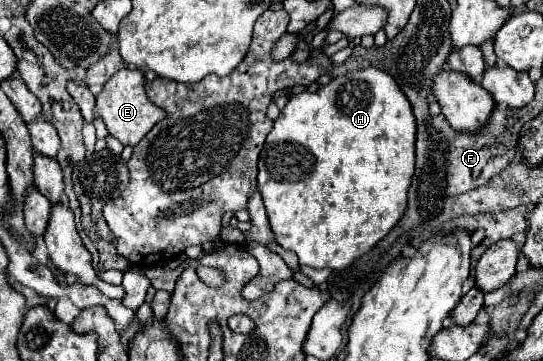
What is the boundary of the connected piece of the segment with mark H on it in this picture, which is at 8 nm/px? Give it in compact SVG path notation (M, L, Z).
M364 69L332 79L316 93L292 95L266 137L258 161L258 191L262 193L270 227L278 245L298 255L300 265L340 271L366 255L402 219L414 175L416 123L412 107L396 81L378 69Z

